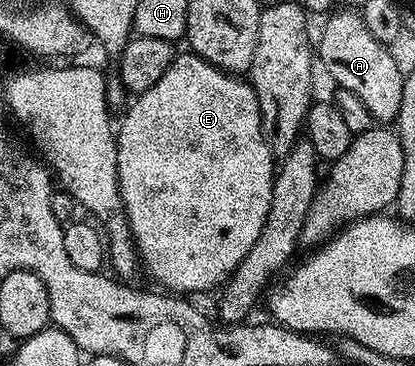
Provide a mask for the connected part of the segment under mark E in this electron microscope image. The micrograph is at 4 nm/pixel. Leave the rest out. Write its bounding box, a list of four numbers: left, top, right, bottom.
[116,51,274,295]

